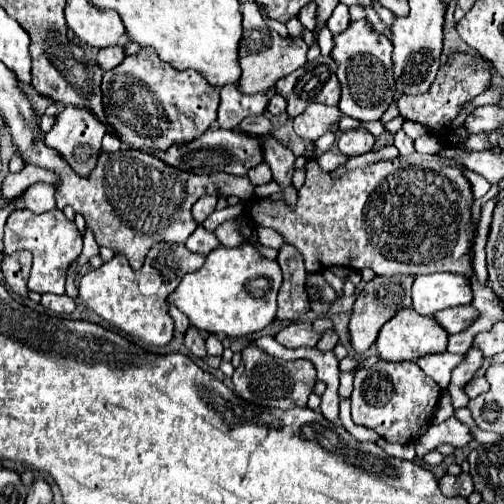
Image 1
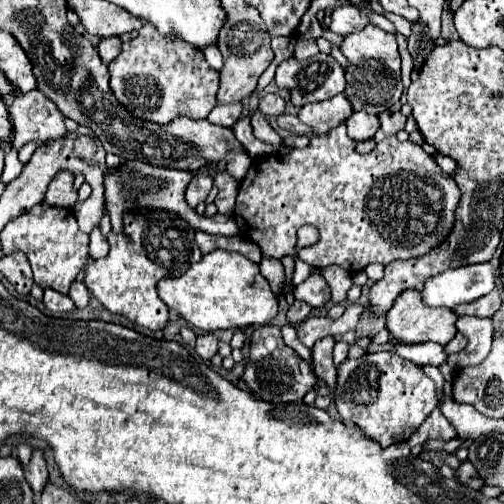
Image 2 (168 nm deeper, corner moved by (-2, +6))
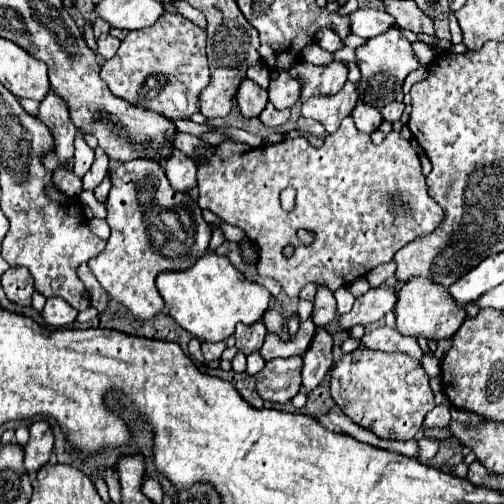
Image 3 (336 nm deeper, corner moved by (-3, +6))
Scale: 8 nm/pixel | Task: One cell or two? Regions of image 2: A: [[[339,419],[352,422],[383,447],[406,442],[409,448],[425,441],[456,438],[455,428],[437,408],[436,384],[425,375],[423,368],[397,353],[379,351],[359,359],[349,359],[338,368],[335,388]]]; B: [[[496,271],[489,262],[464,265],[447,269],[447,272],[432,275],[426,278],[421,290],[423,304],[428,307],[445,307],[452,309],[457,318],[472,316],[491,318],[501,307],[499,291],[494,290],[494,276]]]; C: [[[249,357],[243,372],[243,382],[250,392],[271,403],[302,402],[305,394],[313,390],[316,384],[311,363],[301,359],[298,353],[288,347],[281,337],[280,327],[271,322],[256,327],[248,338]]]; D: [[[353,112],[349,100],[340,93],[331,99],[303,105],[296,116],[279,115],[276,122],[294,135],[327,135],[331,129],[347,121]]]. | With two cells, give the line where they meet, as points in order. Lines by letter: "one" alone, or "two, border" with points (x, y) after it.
A: two, border (436, 408), (420, 425), (405, 441)
B: two, border (493, 290), (469, 302), (456, 304), (451, 308)
C: one
D: two, border (296, 115), (311, 129), (312, 134)

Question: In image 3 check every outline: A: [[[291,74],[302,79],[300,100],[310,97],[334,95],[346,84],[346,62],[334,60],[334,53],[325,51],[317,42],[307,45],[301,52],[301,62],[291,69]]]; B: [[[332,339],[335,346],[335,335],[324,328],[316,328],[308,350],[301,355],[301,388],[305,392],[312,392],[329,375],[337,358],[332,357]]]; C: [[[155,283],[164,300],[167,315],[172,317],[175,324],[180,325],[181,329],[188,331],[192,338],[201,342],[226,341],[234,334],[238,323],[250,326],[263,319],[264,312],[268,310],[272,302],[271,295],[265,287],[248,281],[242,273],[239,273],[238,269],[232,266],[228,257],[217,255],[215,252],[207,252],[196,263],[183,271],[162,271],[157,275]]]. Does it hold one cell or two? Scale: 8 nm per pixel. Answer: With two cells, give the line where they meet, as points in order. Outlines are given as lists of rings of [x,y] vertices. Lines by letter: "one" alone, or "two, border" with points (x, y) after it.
A: two, border (301, 60), (303, 59), (317, 65), (328, 64), (334, 60)
B: one
C: one

